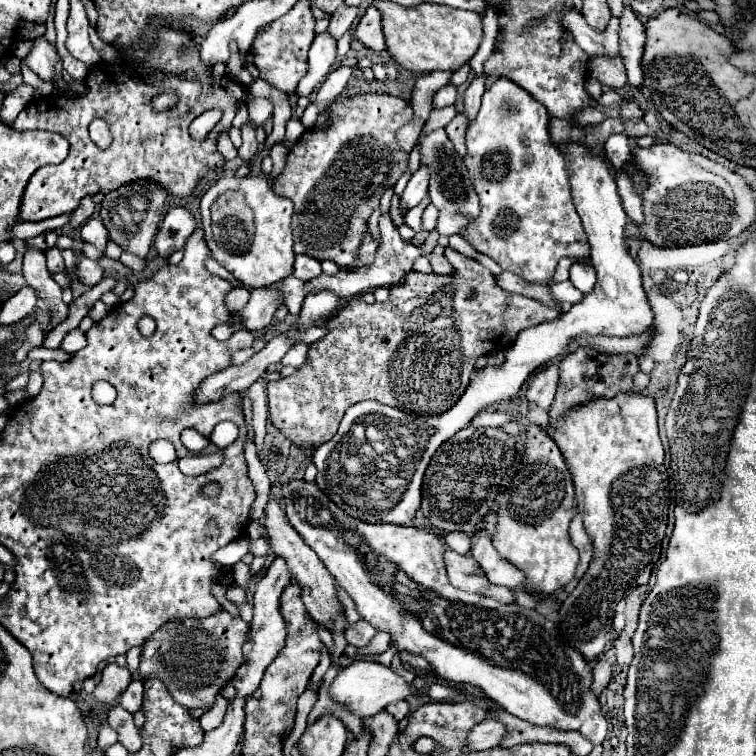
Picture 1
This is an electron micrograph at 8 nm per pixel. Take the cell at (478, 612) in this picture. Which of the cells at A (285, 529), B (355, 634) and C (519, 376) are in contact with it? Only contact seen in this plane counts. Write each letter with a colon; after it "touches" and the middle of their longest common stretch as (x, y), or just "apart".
A: touches (307, 544)
B: touches (369, 623)
C: touches (354, 517)

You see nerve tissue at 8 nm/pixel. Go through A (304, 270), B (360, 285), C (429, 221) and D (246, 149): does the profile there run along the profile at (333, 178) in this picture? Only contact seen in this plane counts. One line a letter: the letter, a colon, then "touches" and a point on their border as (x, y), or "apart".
A: touches (308, 255)
B: touches (348, 268)
C: apart
D: apart

